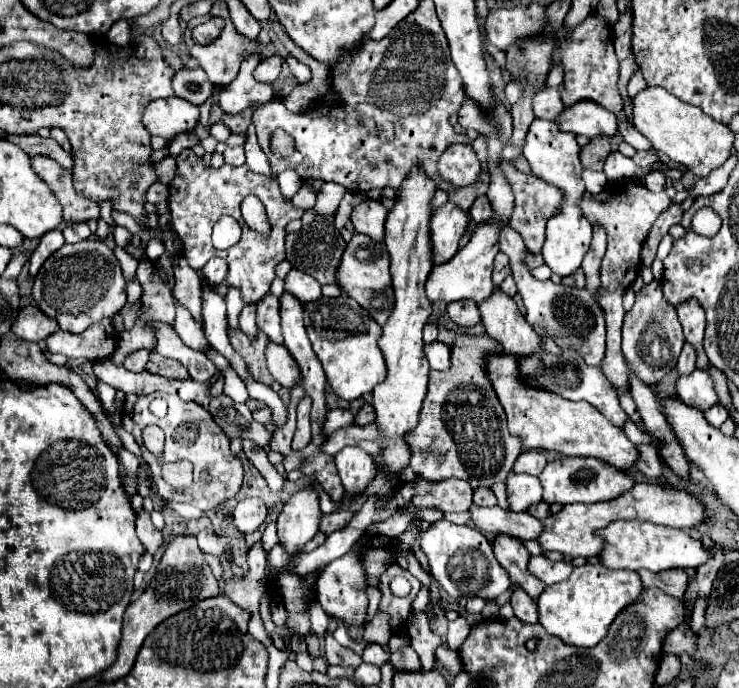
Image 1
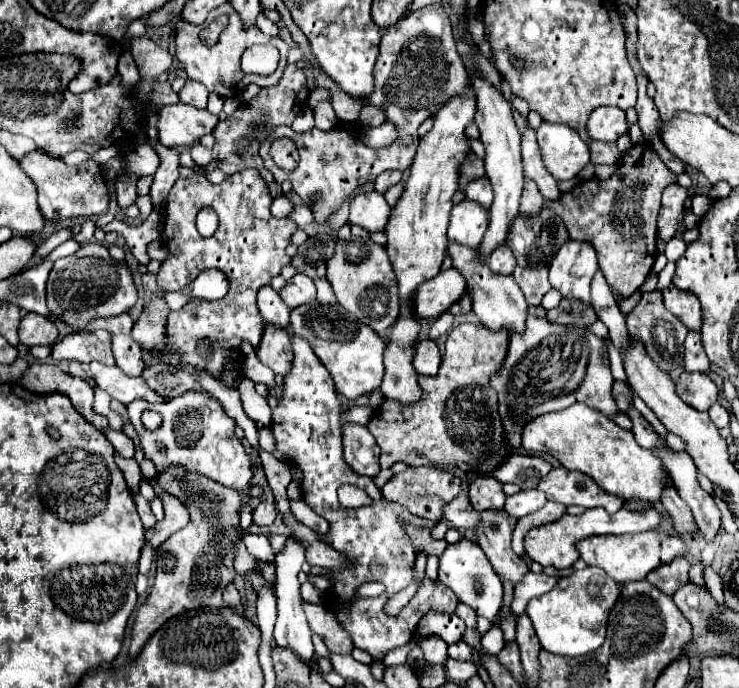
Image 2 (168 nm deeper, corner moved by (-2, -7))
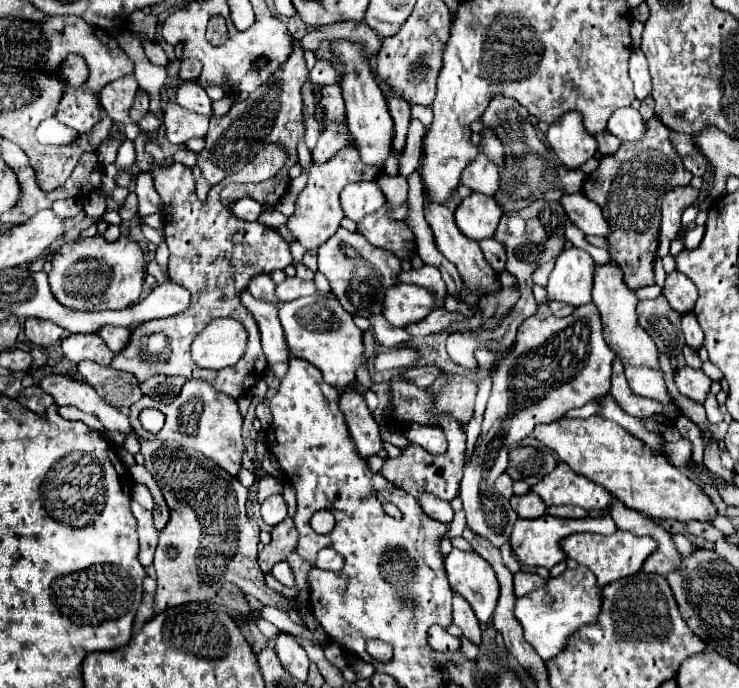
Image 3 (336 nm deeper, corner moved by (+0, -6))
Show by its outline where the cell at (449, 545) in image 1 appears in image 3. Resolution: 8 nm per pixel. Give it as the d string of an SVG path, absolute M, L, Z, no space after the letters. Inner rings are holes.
M453 548L445 556L445 572L451 590L471 604L479 620L489 620L499 598L499 584L493 568L475 552Z

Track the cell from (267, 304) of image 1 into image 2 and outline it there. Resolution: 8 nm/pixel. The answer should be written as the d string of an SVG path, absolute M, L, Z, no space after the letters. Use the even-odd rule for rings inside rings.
M271 285L259 289L257 307L259 307L259 313L265 321L269 321L273 325L279 325L279 327L289 327L289 323L287 323L289 307L283 303L279 293Z

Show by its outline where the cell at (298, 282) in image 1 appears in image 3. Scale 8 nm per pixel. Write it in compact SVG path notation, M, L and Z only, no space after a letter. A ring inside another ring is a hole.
M287 278L285 282L281 282L277 286L277 296L281 302L289 302L289 300L297 300L301 296L309 296L315 292L315 284L301 280L301 278Z

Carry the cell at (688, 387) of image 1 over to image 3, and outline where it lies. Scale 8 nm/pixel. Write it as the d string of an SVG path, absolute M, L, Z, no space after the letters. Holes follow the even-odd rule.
M685 366L675 374L675 384L683 396L687 396L689 400L693 400L697 404L703 404L709 394L711 378L705 376L703 370L693 370L693 368Z

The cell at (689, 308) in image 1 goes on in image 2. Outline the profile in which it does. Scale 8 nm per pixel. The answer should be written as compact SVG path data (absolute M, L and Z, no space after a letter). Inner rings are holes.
M669 285L661 293L665 299L665 307L675 317L679 317L687 329L701 331L701 305L691 291L683 291L677 289L675 285Z

